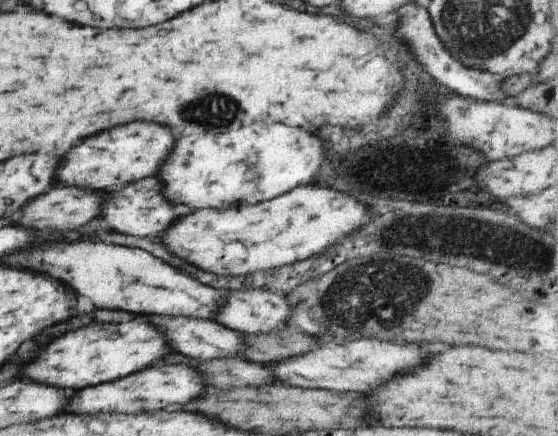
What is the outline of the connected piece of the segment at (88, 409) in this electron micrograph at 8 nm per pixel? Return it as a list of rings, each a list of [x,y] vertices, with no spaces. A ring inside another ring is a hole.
[[[155,365],[139,369],[137,373],[129,373],[127,377],[101,383],[95,387],[87,387],[77,391],[61,411],[65,413],[77,413],[77,415],[97,415],[97,413],[141,413],[141,411],[157,411],[171,403],[183,407],[189,399],[197,397],[203,389],[198,373],[179,367],[179,365],[161,365],[159,369]]]

